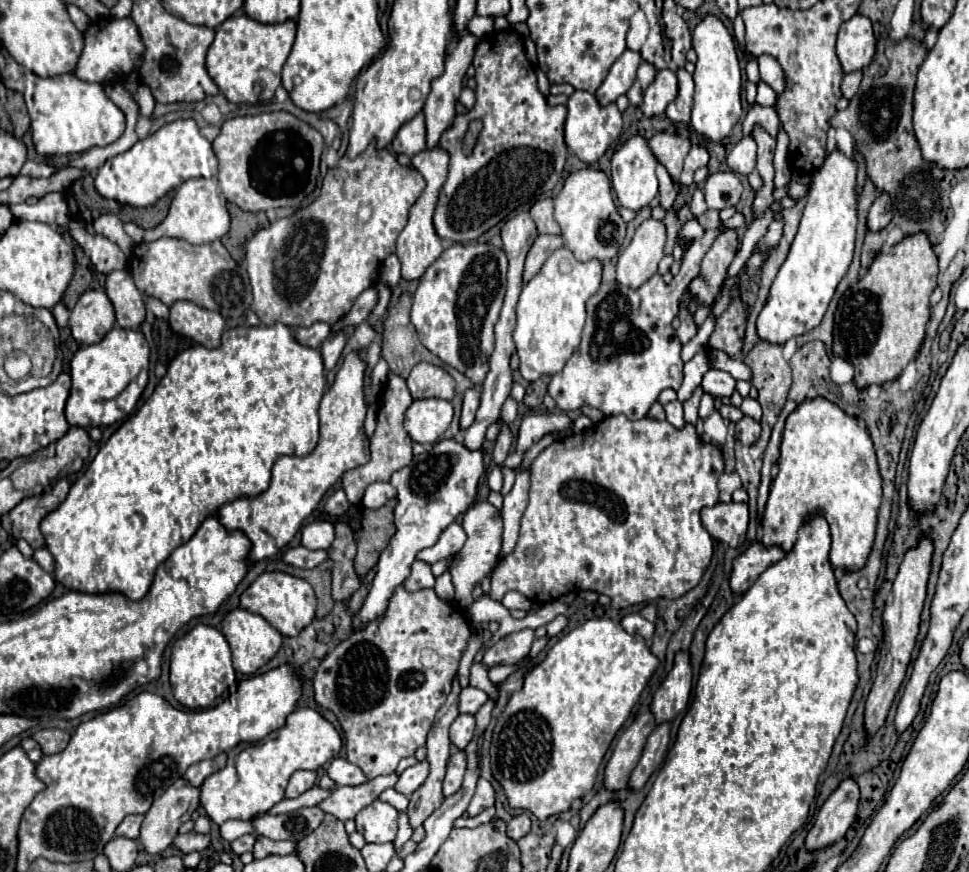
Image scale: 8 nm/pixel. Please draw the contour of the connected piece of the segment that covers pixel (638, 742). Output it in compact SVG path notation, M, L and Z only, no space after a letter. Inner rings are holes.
M651 709L637 715L635 721L621 733L617 747L605 767L605 787L611 791L623 789L629 783L629 775L639 763L639 755L647 743L649 733L655 729L655 715Z

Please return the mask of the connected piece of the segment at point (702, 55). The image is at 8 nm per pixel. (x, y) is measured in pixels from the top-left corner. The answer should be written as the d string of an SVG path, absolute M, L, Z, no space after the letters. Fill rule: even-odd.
M705 15L693 31L693 49L697 51L695 63L695 97L691 111L691 127L701 135L721 141L741 117L741 67L733 35L715 15Z

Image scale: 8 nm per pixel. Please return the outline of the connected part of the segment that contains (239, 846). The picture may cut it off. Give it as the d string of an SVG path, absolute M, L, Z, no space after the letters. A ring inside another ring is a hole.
M251 833L251 835L243 835L243 837L235 839L235 841L231 843L231 849L233 849L233 853L241 855L241 853L245 853L245 851L253 851L255 839L257 839L257 835L255 835L255 833Z

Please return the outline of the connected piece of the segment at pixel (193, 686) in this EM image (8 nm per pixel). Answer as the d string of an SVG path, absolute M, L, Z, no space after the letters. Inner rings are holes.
M197 625L193 627L189 633L185 633L183 637L179 637L173 643L173 651L171 651L171 687L173 687L173 695L175 699L189 709L205 709L205 707L215 707L215 699L221 697L223 702L227 699L228 694L235 693L238 688L237 674L232 664L231 649L227 639L223 637L221 631L217 631L211 625Z

